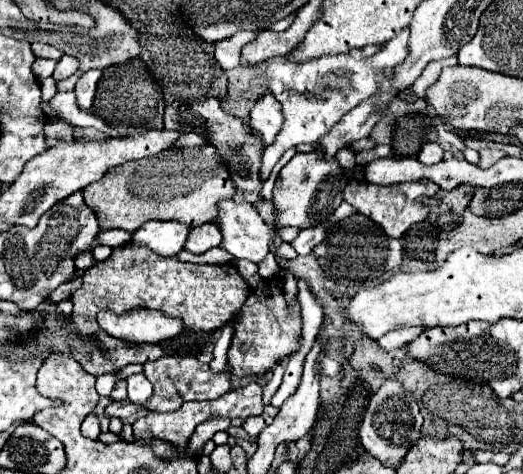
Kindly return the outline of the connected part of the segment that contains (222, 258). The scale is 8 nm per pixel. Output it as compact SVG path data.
M219 246L219 248L211 250L211 252L205 252L205 254L197 256L197 262L195 264L227 264L231 260L233 260L233 256L225 248Z

